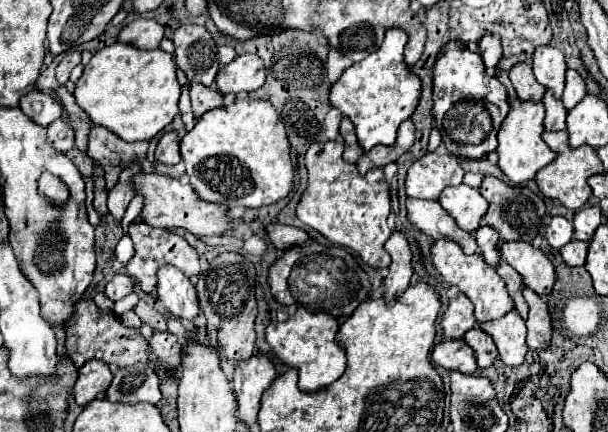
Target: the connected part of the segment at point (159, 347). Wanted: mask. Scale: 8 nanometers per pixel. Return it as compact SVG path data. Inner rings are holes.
M154 330L150 338L150 348L158 356L158 362L164 362L164 368L168 370L168 374L174 376L174 370L180 364L180 352L182 352L182 344L178 342L178 338L168 330Z

